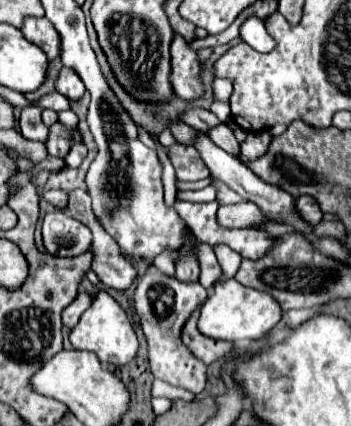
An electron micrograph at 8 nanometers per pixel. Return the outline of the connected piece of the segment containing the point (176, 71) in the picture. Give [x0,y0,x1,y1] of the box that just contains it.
[171,38,205,102]

